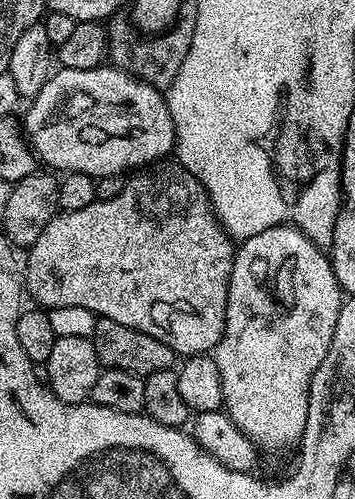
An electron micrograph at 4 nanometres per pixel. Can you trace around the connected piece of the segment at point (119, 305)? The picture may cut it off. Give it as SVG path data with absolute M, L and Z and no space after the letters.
M162 161L153 168L154 175L138 173L127 178L124 193L111 199L95 199L92 205L84 205L84 209L71 211L59 210L57 215L48 221L44 233L36 237L36 241L28 248L30 255L24 259L24 287L35 299L37 306L42 309L57 309L66 306L80 306L88 309L96 317L120 321L120 325L128 325L128 329L140 329L140 333L148 333L148 337L156 337L156 341L164 341L174 350L175 356L189 357L191 355L205 355L213 352L226 334L226 310L228 309L228 289L230 288L230 274L234 264L235 240L222 228L222 222L214 213L208 193L204 189L202 180L189 175L177 162Z

